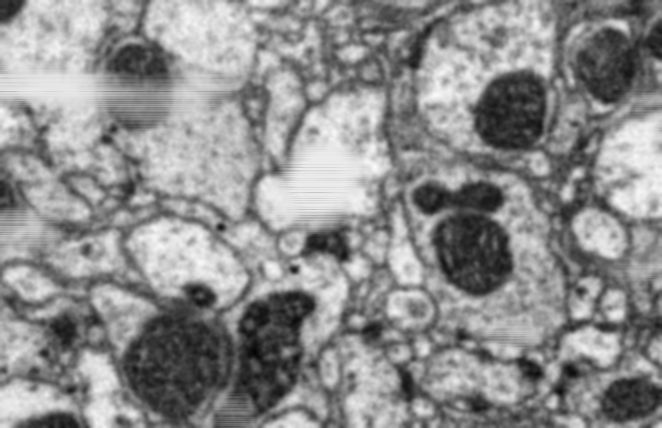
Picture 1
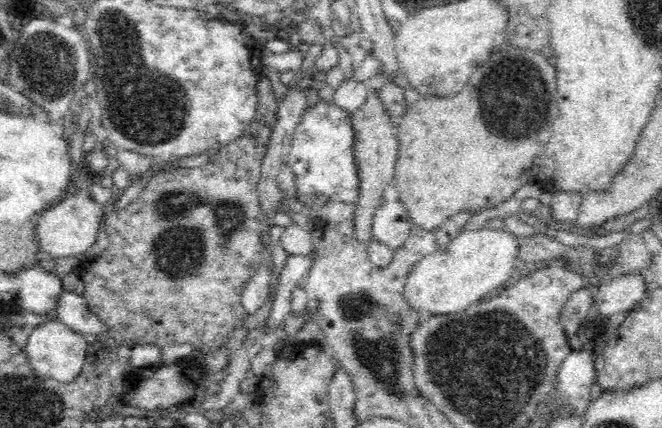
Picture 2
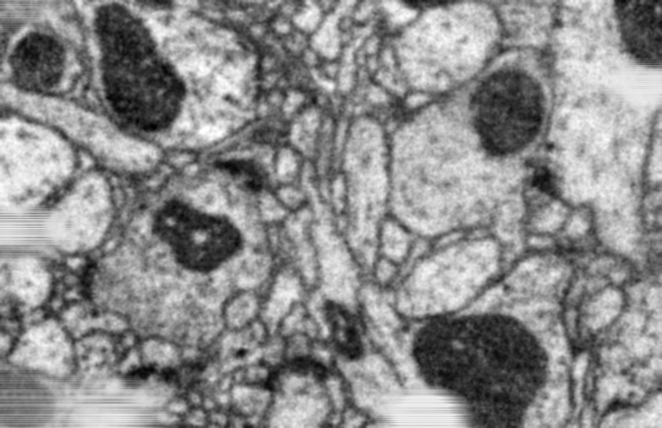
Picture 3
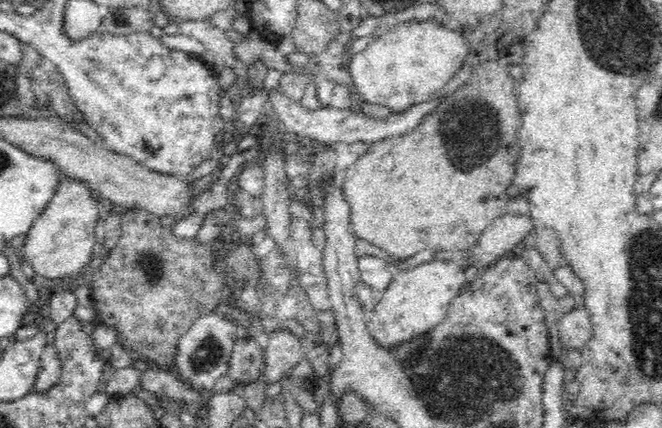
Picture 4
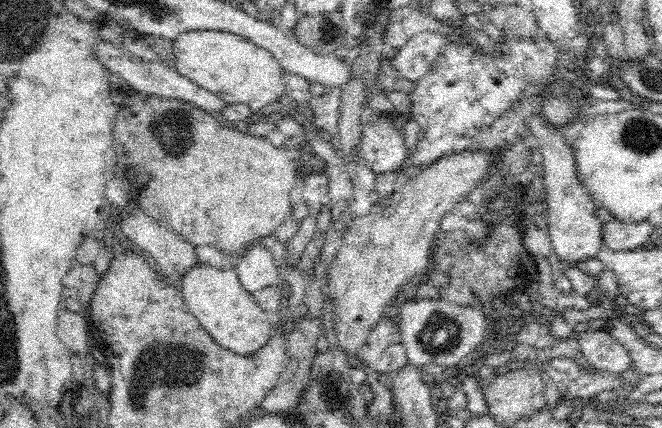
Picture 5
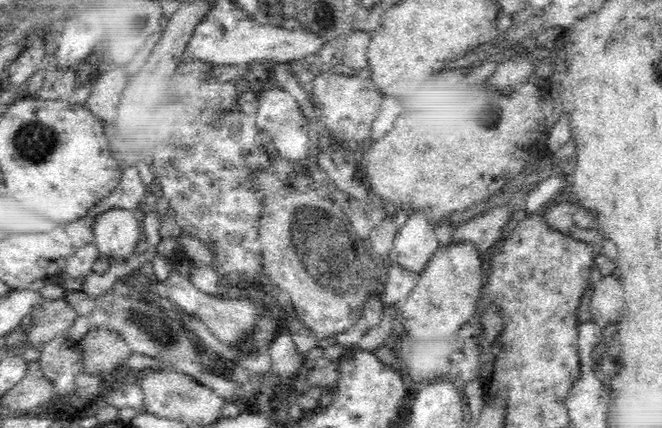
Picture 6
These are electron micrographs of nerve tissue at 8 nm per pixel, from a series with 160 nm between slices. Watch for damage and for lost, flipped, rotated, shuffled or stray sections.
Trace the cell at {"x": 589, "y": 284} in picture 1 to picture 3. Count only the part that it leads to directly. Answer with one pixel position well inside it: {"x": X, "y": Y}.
{"x": 79, "y": 318}

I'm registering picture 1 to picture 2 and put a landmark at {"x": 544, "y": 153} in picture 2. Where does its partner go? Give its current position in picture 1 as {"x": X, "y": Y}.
{"x": 116, "y": 151}

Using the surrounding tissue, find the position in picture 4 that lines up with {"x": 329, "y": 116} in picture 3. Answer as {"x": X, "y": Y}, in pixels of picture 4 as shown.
{"x": 299, "y": 133}

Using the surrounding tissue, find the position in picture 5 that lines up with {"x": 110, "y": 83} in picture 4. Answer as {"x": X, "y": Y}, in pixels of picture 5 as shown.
{"x": 519, "y": 62}

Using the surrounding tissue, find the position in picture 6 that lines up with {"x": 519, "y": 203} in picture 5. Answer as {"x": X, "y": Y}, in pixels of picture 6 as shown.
{"x": 161, "y": 195}

